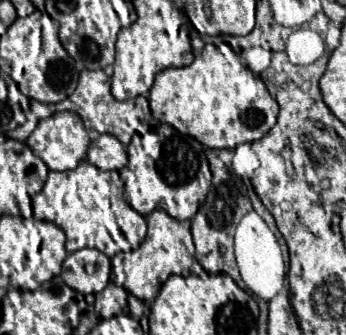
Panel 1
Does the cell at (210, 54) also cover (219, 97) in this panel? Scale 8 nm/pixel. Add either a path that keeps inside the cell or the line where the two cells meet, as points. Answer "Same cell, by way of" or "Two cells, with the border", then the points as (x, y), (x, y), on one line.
Same cell, by way of (220, 92)

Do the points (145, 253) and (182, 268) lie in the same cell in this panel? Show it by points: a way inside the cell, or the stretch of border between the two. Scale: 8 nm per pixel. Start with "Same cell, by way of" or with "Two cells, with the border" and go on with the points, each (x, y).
Same cell, by way of (163, 258)

